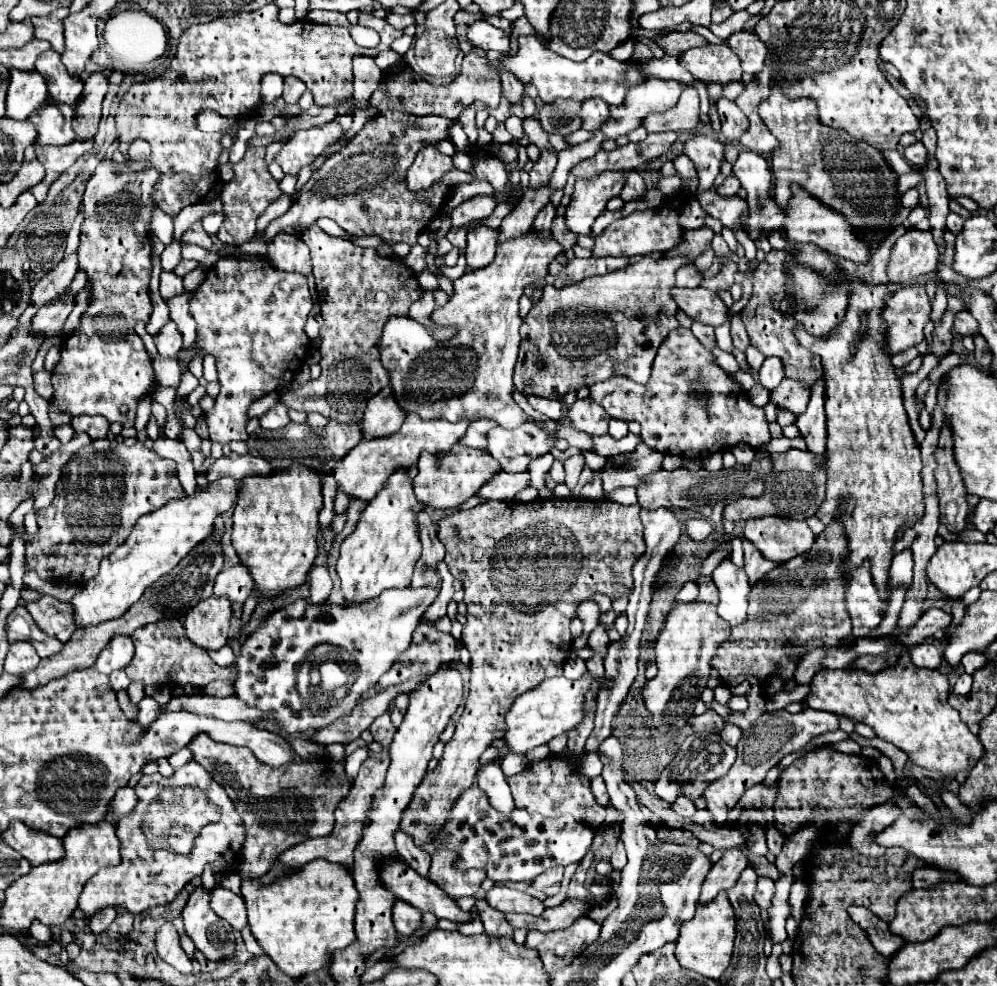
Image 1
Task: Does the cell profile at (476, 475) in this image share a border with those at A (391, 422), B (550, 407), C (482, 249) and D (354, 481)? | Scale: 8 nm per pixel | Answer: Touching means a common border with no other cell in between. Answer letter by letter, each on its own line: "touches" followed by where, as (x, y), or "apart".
A: apart
B: apart
C: apart
D: touches (434, 452)

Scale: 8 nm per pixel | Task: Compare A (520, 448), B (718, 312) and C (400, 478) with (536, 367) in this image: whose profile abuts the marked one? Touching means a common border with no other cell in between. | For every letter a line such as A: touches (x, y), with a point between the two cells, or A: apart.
A: apart
B: touches (672, 294)
C: apart

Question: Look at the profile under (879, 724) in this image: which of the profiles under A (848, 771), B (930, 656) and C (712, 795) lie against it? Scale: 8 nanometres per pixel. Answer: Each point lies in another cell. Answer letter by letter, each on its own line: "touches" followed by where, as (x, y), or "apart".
A: apart
B: touches (919, 665)
C: touches (824, 710)

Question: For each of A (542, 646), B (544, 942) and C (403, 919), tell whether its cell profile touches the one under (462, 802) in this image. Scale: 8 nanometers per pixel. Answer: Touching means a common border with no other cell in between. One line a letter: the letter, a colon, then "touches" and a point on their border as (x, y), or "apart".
A: touches (445, 814)
B: apart
C: apart

